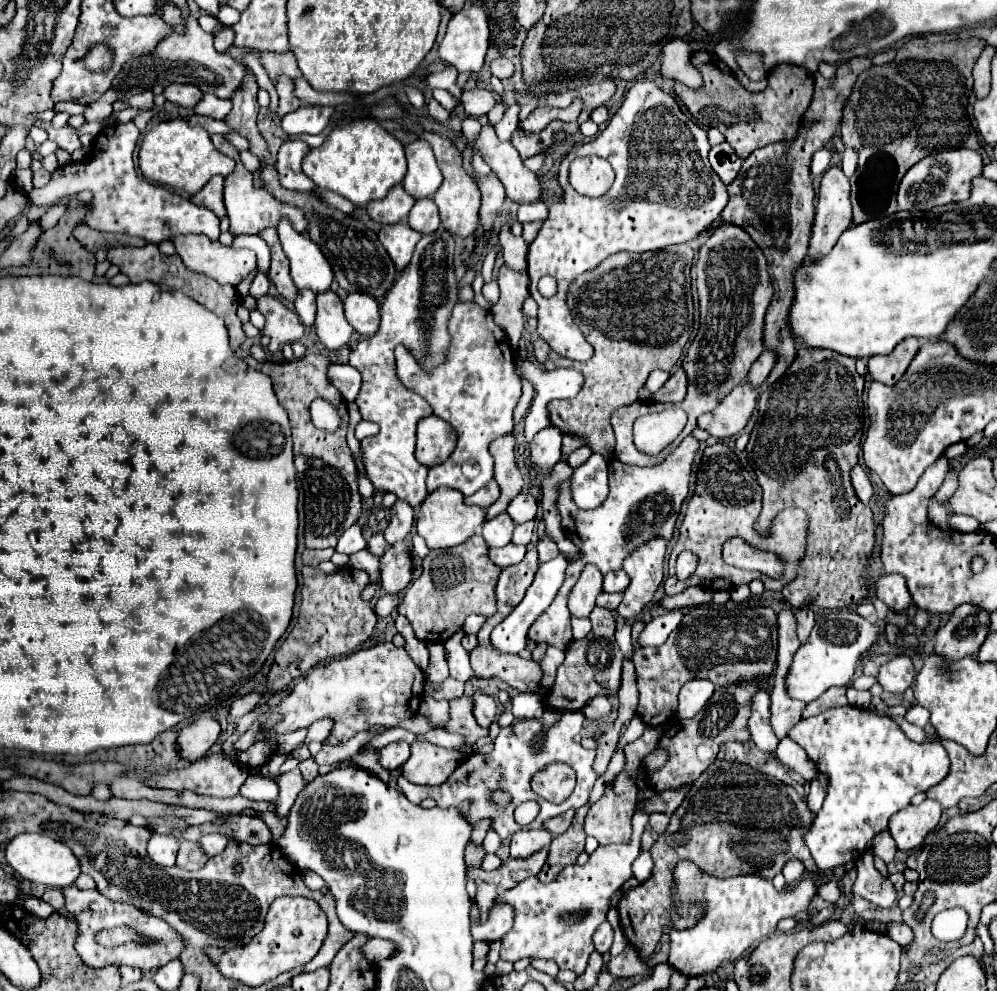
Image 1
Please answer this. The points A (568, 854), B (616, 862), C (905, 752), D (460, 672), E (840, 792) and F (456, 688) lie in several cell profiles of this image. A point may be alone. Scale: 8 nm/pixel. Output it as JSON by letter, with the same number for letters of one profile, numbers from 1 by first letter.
{"A":1,"B":2,"C":3,"D":4,"E":3,"F":5}

